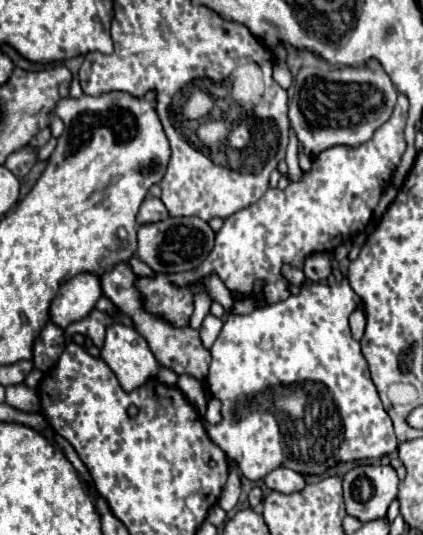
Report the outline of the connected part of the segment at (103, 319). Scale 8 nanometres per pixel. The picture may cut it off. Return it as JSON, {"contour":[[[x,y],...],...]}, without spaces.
{"contour":[[[93,310],[85,320],[67,326],[67,328],[65,328],[65,336],[71,338],[73,334],[85,334],[85,336],[89,336],[91,340],[95,340],[95,344],[101,346],[101,344],[103,344],[103,330],[105,330],[105,326],[111,324],[111,322],[113,322],[113,320],[111,320],[107,314],[101,314],[101,312]]]}

